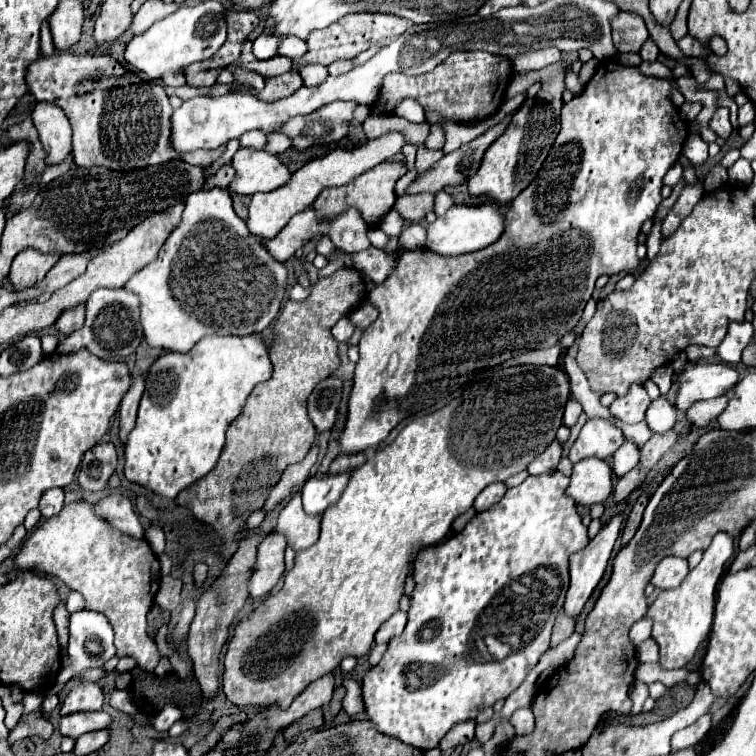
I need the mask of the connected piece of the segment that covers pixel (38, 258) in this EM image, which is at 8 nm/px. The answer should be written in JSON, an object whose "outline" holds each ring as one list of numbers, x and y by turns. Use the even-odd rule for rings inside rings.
{"outline":[[36,250,20,252,10,268,8,280,16,290,26,290,44,280,46,272,60,260,60,256,38,254]]}

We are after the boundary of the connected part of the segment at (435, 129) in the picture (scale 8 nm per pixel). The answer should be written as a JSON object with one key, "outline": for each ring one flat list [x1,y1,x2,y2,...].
{"outline":[[432,126,432,132,424,145,428,150,440,150,444,146,444,130,440,126]]}

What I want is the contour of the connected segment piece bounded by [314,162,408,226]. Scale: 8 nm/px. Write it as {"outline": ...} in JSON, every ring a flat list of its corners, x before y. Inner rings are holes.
{"outline":[[382,162,376,164,374,168,370,168,368,172,364,172,362,176,354,178,352,182,340,186,340,188,326,188,320,192,320,196,314,202,314,210,320,218,334,218,340,212,348,210,348,208,358,208,362,212,362,216,366,216,368,226,378,226,378,220,394,206,396,202,396,192,394,192,394,184,406,174,406,166,402,162]]}

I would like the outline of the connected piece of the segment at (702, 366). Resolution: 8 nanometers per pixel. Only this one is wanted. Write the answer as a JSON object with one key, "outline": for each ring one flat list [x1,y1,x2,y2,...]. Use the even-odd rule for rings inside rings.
{"outline":[[686,362,676,376,676,408,688,410,700,400,712,400,726,394,738,382,738,372,728,364,714,362]]}

